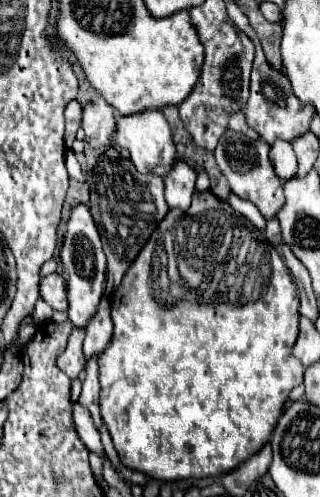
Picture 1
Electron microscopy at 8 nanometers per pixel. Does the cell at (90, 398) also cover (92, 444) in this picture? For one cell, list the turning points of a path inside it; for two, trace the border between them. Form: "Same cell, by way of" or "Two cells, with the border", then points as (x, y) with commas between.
Two cells, with the border (79, 401), (90, 412), (93, 424), (95, 425), (95, 428), (99, 431)

